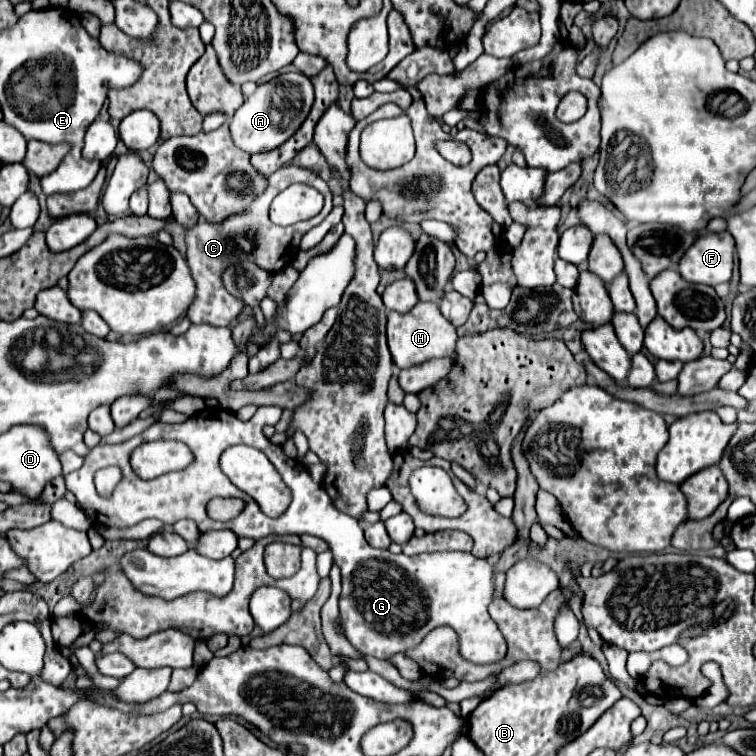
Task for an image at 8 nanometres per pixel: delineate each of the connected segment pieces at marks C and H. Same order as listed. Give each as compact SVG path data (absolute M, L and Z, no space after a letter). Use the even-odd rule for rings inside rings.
M285 165L269 177L269 187L267 187L265 195L257 197L249 211L237 213L231 219L227 219L225 223L217 223L217 225L207 223L207 221L199 221L197 227L189 229L187 231L187 263L189 263L191 275L193 275L193 281L195 281L195 287L197 287L197 299L193 299L193 303L187 311L187 317L191 319L191 323L195 323L195 325L197 323L209 323L209 325L221 325L221 327L231 325L237 319L237 315L243 311L245 305L243 305L243 301L235 299L233 295L229 295L225 291L223 281L221 281L221 273L225 271L225 267L233 265L233 263L241 263L243 259L257 263L261 269L283 269L283 267L287 267L287 263L291 261L291 255L289 255L291 247L293 247L293 253L297 253L301 237L309 229L319 225L329 215L331 209L333 209L331 191L319 175L315 175L313 171L303 169L303 167ZM293 183L307 183L311 187L319 189L325 195L325 207L317 217L313 217L309 221L295 223L291 227L275 225L269 219L269 205L271 205L275 195L279 195L283 189L287 189Z
M419 301L405 315L395 311L387 313L387 341L393 355L393 363L399 369L407 369L417 363L423 363L435 357L449 357L451 353L455 353L457 333L455 333L455 327L441 315L435 303Z

